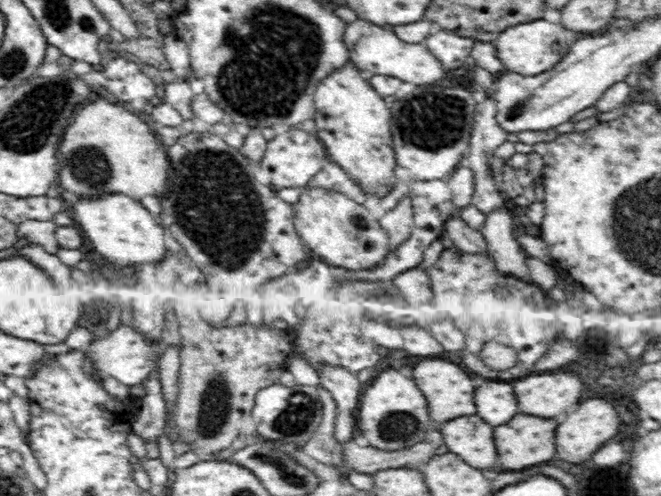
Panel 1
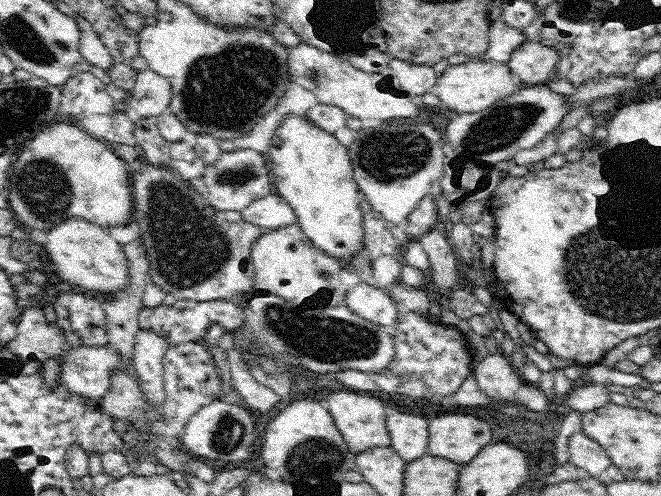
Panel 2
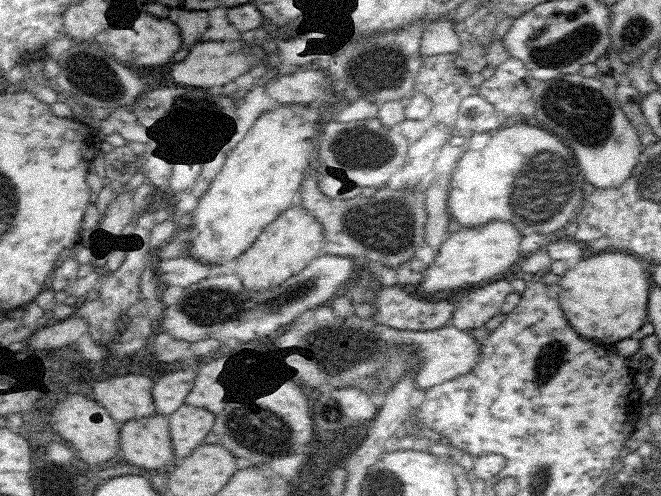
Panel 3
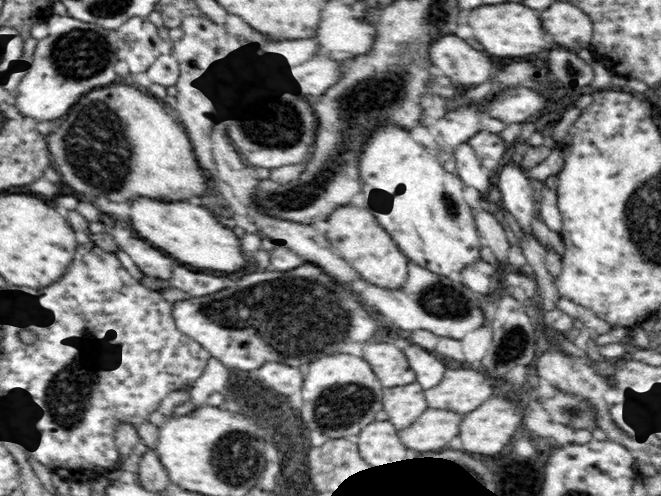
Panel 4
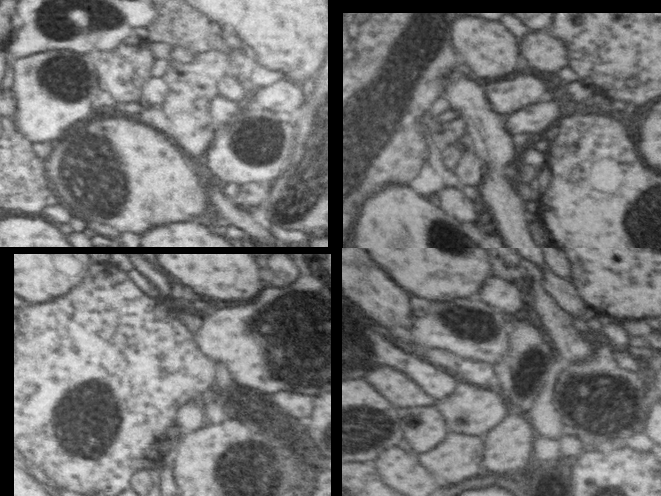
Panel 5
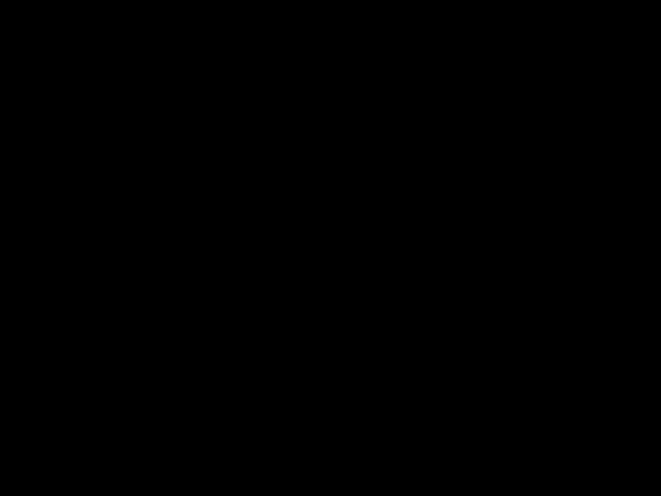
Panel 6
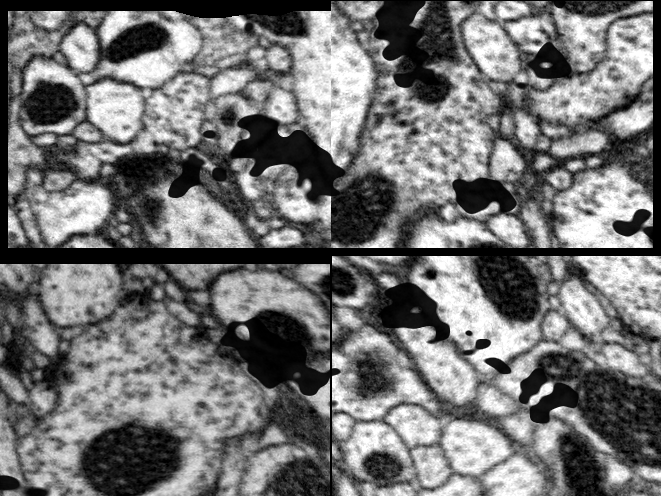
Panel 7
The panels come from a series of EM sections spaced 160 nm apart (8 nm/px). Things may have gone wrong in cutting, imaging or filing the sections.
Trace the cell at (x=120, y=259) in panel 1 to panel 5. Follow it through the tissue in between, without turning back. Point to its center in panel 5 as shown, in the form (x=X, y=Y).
(x=219, y=268)

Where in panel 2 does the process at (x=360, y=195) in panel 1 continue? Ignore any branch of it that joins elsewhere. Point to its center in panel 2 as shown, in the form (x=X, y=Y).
(x=272, y=211)

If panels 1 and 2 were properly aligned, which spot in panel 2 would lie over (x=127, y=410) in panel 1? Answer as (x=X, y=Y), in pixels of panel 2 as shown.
(x=55, y=428)

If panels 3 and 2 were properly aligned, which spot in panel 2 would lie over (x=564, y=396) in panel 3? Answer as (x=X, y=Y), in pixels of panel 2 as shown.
(x=0, y=394)

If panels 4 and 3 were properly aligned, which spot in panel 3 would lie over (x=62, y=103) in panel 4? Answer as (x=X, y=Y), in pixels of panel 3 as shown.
(x=585, y=153)

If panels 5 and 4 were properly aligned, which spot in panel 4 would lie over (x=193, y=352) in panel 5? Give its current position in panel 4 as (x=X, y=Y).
(x=186, y=327)

